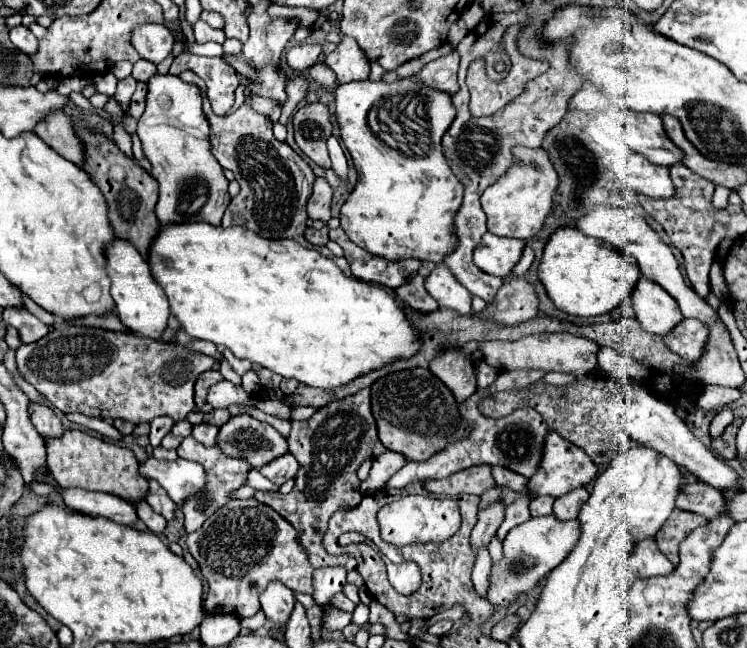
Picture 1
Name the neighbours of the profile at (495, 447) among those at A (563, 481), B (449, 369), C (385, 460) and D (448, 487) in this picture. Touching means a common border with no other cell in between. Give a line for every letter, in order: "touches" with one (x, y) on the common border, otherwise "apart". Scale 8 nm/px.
A: touches (541, 454)
B: touches (468, 398)
C: touches (393, 474)
D: touches (458, 471)

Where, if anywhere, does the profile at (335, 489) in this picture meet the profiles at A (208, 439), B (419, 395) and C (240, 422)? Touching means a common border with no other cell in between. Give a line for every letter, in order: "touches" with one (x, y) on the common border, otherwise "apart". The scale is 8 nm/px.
A: apart
B: touches (375, 421)
C: touches (289, 435)

